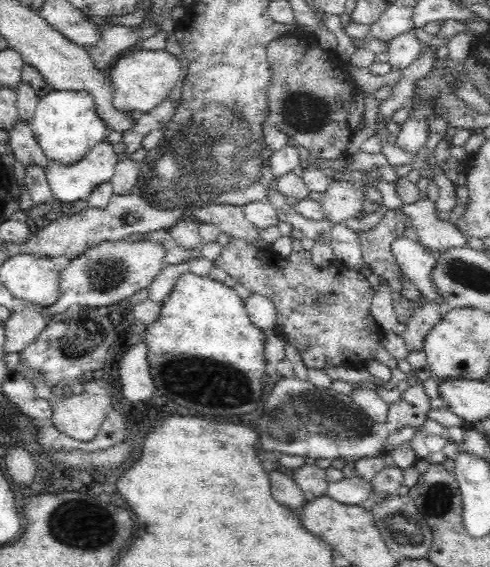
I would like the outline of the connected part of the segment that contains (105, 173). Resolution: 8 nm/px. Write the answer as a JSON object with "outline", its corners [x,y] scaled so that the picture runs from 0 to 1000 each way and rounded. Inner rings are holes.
{"outline":[[[210,243],[206,252],[194,254],[194,257],[153,289],[127,291],[124,287],[98,282],[92,303],[106,344],[127,356],[176,353],[200,325],[224,321],[229,316],[235,303],[235,291],[243,286],[239,279],[243,265],[243,257]]]}

